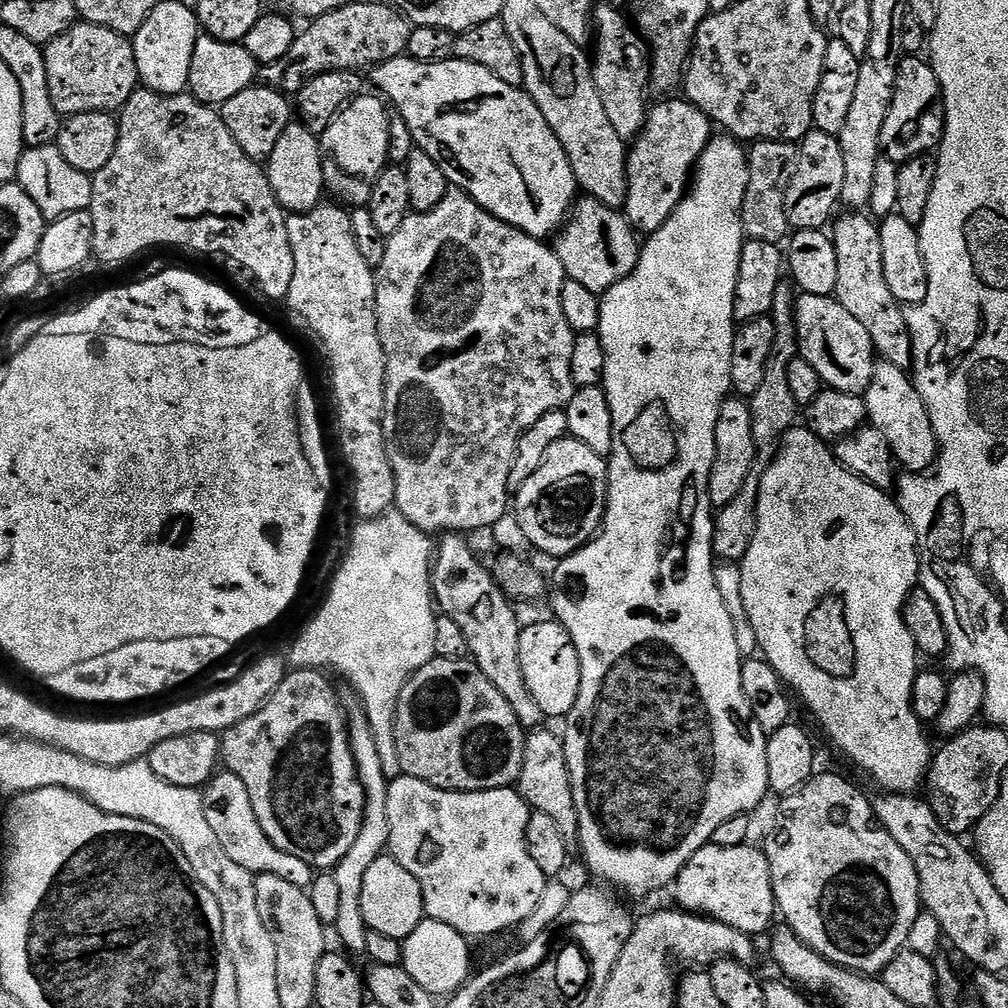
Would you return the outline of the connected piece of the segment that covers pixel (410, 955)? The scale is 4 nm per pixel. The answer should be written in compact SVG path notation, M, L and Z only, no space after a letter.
M425 918L416 927L414 934L402 941L402 966L406 974L410 974L410 978L414 978L418 986L422 986L422 990L437 998L448 998L468 983L473 971L468 944L469 941L462 934L458 934L458 930L446 926L446 922Z

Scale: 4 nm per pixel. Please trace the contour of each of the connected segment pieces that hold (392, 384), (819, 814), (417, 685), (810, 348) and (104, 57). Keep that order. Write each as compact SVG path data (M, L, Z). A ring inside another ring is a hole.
M449 190L442 202L430 210L409 214L402 226L387 237L387 242L384 256L375 269L376 317L384 347L384 445L394 470L395 511L429 534L469 534L479 528L492 530L498 520L510 512L510 466L516 457L521 434L530 430L542 414L563 409L574 391L570 357L574 354L577 333L572 331L562 314L560 291L566 279L564 267L545 241L536 240L506 222L495 220L485 208L478 206L478 202L459 190Z
M824 772L813 775L797 792L785 795L780 804L780 817L776 820L776 825L768 832L768 837L762 843L762 850L770 862L770 874L772 875L772 889L776 899L776 907L779 915L784 915L787 927L798 939L810 946L810 950L817 952L822 958L834 962L843 968L849 968L851 972L861 974L880 974L884 968L896 957L908 943L910 928L914 925L914 920L918 918L922 911L920 903L920 879L914 870L914 862L910 862L906 850L890 838L890 834L877 823L876 814L872 810L872 801L866 795L863 796L858 789L854 788L850 781L843 780L840 776L835 776L832 772Z
M433 658L426 666L422 666L408 681L404 683L402 694L398 698L396 707L396 745L398 746L398 762L403 775L413 776L422 782L426 782L435 788L441 788L447 792L485 792L495 788L511 788L520 779L522 762L524 761L524 737L526 730L518 722L510 702L502 698L502 690L482 674L482 670L471 659L441 660Z
M800 294L794 300L794 327L799 359L810 362L810 366L814 366L821 385L855 396L866 392L873 374L874 349L870 334L866 334L866 326L862 326L862 322L858 322L858 318L850 314L850 310L842 307L832 296Z
M77 22L70 30L66 30L66 34L43 45L43 50L46 58L46 78L50 81L50 102L54 102L54 110L58 110L62 118L86 112L115 113L138 91L140 75L131 39L106 26Z

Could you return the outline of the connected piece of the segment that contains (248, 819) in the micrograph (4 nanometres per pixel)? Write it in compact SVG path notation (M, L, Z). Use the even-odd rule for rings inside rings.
M227 770L217 771L203 789L206 822L210 822L218 842L222 842L222 850L230 854L230 859L238 862L246 871L253 874L275 874L294 886L307 890L312 884L314 869L302 862L302 858L294 858L294 854L286 854L286 850L278 850L270 838L258 826L258 814L254 814L254 805L250 802L250 794L246 790L242 778Z

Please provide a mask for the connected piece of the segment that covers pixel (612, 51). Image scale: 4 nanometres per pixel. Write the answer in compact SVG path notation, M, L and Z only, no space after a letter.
M611 2L597 3L590 17L590 32L596 36L596 49L590 52L590 65L594 86L598 90L598 98L602 98L602 107L606 110L606 118L610 118L610 126L618 130L624 141L631 141L644 126L644 118L650 111L649 101L644 101L644 91L650 88L650 62L646 57L646 45L634 31L633 25L624 21L623 11Z

